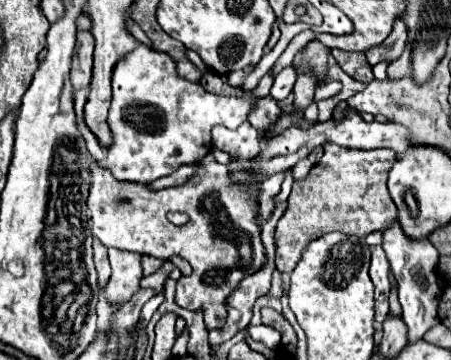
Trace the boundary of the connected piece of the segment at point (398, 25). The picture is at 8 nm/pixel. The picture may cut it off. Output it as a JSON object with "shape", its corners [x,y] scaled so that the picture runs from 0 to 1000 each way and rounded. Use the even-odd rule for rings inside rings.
{"shape":[[[876,58],[871,86],[867,86],[867,97],[854,108],[854,119],[849,119],[845,131],[831,131],[827,142],[814,142],[809,153],[814,153],[818,181],[827,186],[827,181],[836,181],[836,175],[845,175],[845,169],[871,175],[876,164],[889,158],[894,136],[898,136],[898,64]]]}

